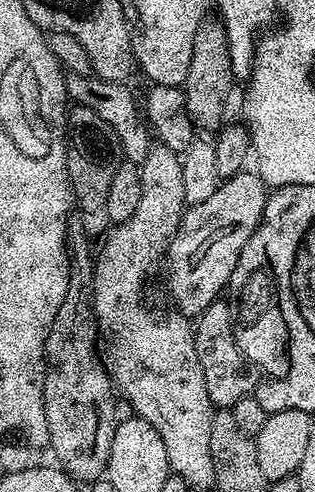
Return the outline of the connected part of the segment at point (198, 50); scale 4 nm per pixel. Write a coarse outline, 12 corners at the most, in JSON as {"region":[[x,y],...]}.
{"region":[[204,19],[181,86],[196,130],[224,124],[237,78],[223,22]]}

